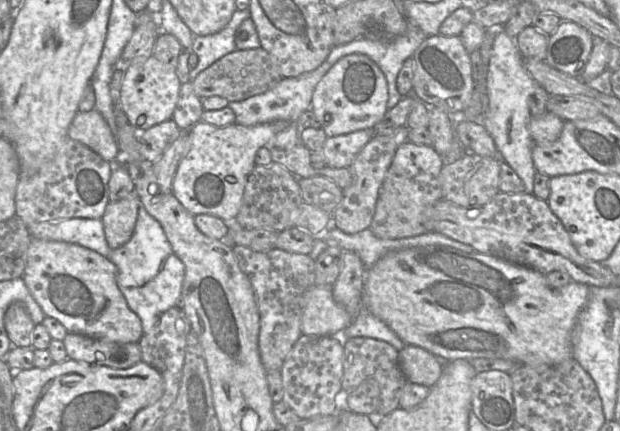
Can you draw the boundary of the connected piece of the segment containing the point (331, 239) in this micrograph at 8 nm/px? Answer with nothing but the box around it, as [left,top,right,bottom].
[313,220,476,270]

